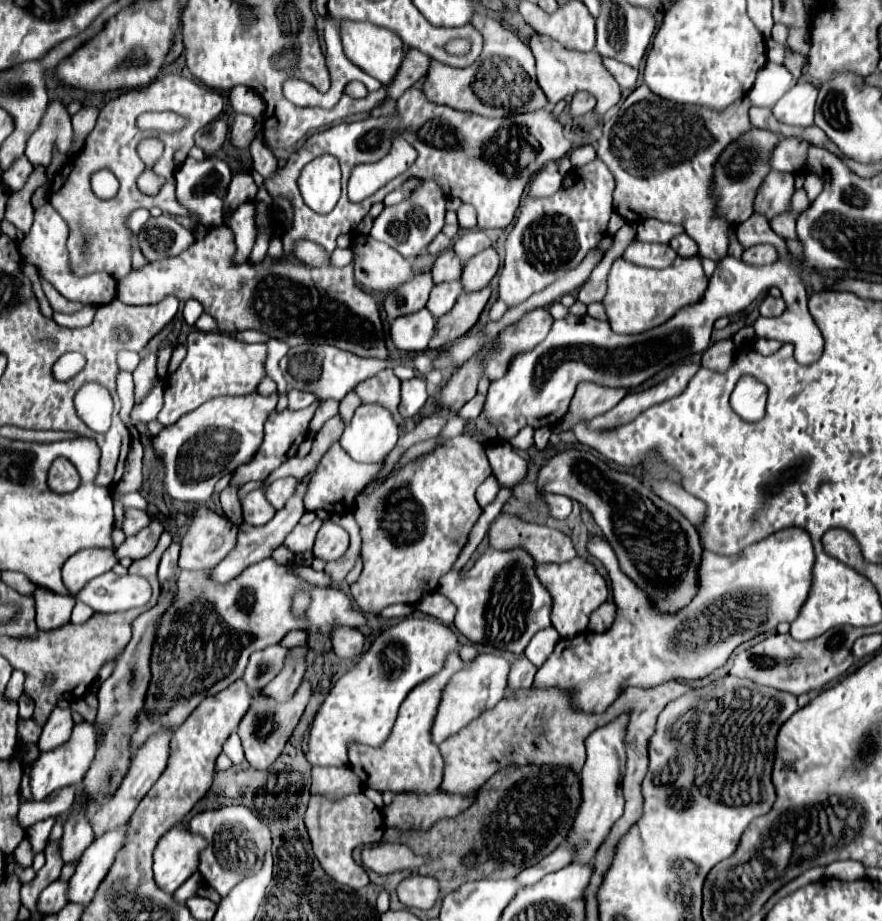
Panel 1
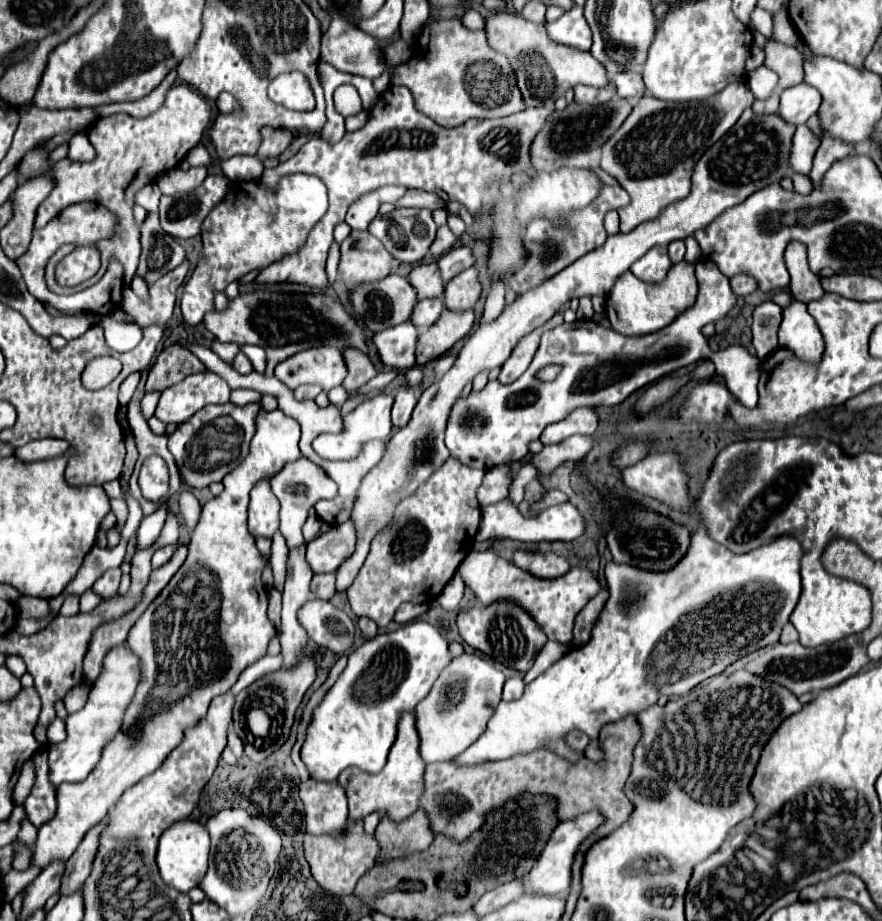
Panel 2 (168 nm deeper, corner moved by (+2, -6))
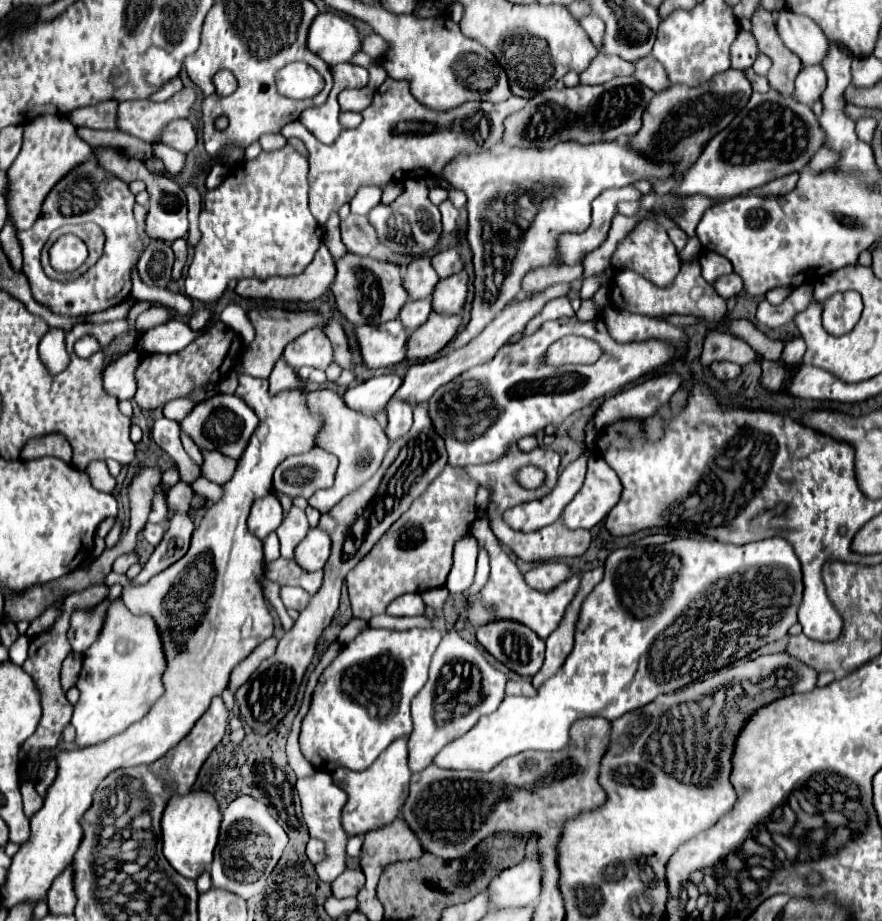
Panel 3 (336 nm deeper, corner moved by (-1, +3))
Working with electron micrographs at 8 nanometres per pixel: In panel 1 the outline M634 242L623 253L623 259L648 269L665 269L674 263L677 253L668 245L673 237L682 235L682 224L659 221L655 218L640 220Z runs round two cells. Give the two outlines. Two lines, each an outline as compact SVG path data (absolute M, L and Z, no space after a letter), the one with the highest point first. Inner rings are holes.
M655 218L640 220L637 224L637 235L634 241L668 244L673 237L682 235L685 228L682 224L659 221Z
M634 241L623 253L623 259L648 269L665 269L674 263L677 253L668 244Z

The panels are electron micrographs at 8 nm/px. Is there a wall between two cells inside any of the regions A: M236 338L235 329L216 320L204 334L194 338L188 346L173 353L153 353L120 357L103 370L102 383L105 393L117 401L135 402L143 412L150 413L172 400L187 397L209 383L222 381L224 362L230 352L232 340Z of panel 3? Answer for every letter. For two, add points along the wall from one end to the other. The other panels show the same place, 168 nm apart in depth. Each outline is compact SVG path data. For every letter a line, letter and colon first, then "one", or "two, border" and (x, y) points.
A: two, border (139, 356), (134, 370), (136, 391), (132, 399), (133, 401)

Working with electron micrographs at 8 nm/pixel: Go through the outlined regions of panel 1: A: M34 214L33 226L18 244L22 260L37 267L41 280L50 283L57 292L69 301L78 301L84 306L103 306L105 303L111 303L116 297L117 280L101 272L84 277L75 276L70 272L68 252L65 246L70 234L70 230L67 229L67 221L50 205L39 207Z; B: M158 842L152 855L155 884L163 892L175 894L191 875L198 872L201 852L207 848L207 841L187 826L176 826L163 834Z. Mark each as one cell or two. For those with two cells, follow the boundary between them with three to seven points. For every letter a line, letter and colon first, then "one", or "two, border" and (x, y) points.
A: one
B: one

